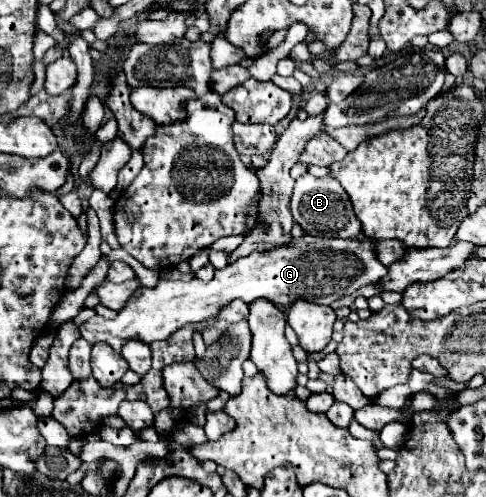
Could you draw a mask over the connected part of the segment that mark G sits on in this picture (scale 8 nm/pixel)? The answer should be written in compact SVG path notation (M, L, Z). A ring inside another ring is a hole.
M303 235L293 239L287 247L275 247L275 251L253 251L251 255L229 263L225 269L217 269L209 283L193 277L189 283L161 279L157 287L139 287L139 291L131 295L131 303L127 303L115 319L109 321L95 315L93 319L81 323L79 331L91 345L105 341L115 351L121 351L123 343L129 339L139 339L149 345L169 339L187 323L219 315L223 305L233 299L251 303L263 297L273 301L277 307L289 307L299 299L331 305L343 295L355 293L363 285L379 283L383 275L387 275L387 267L383 267L375 255L375 239L323 239Z

